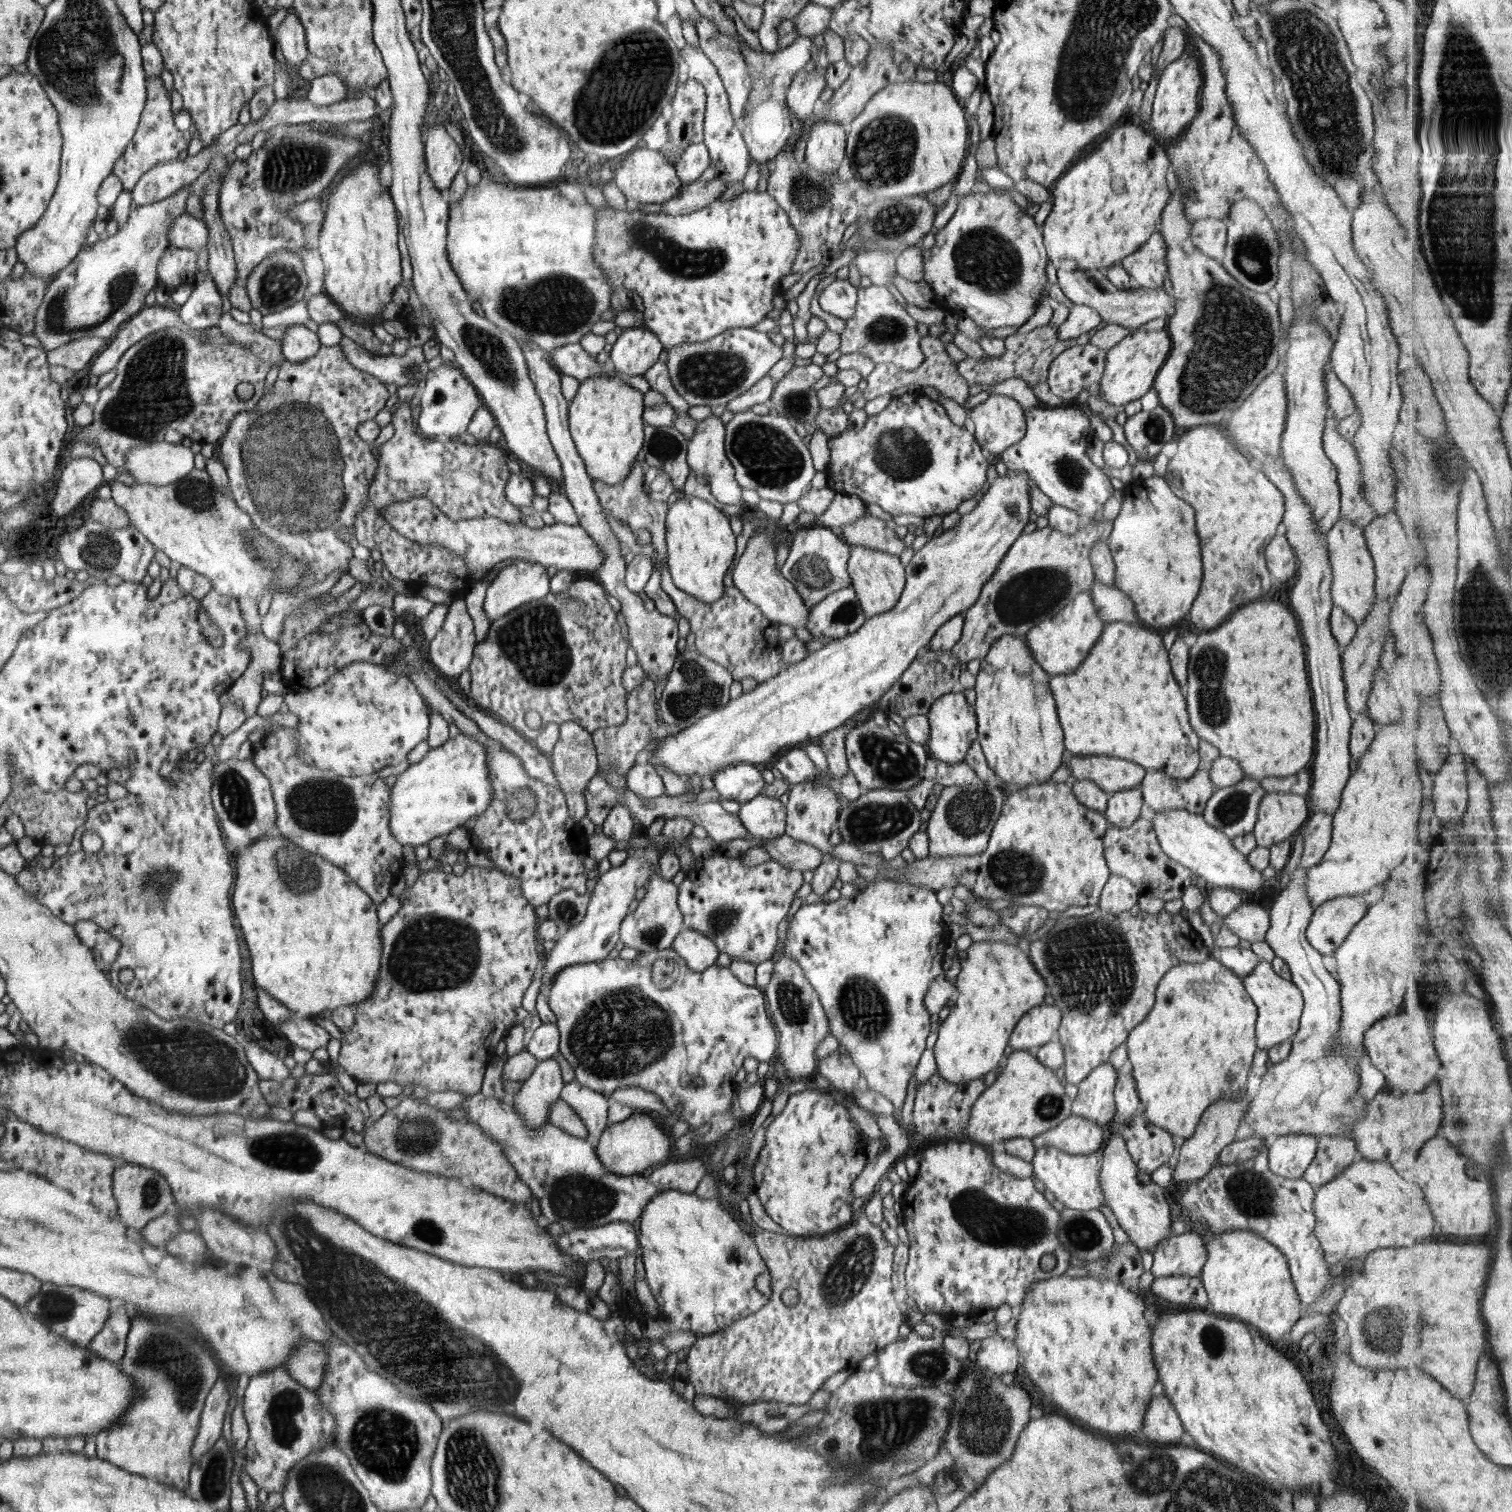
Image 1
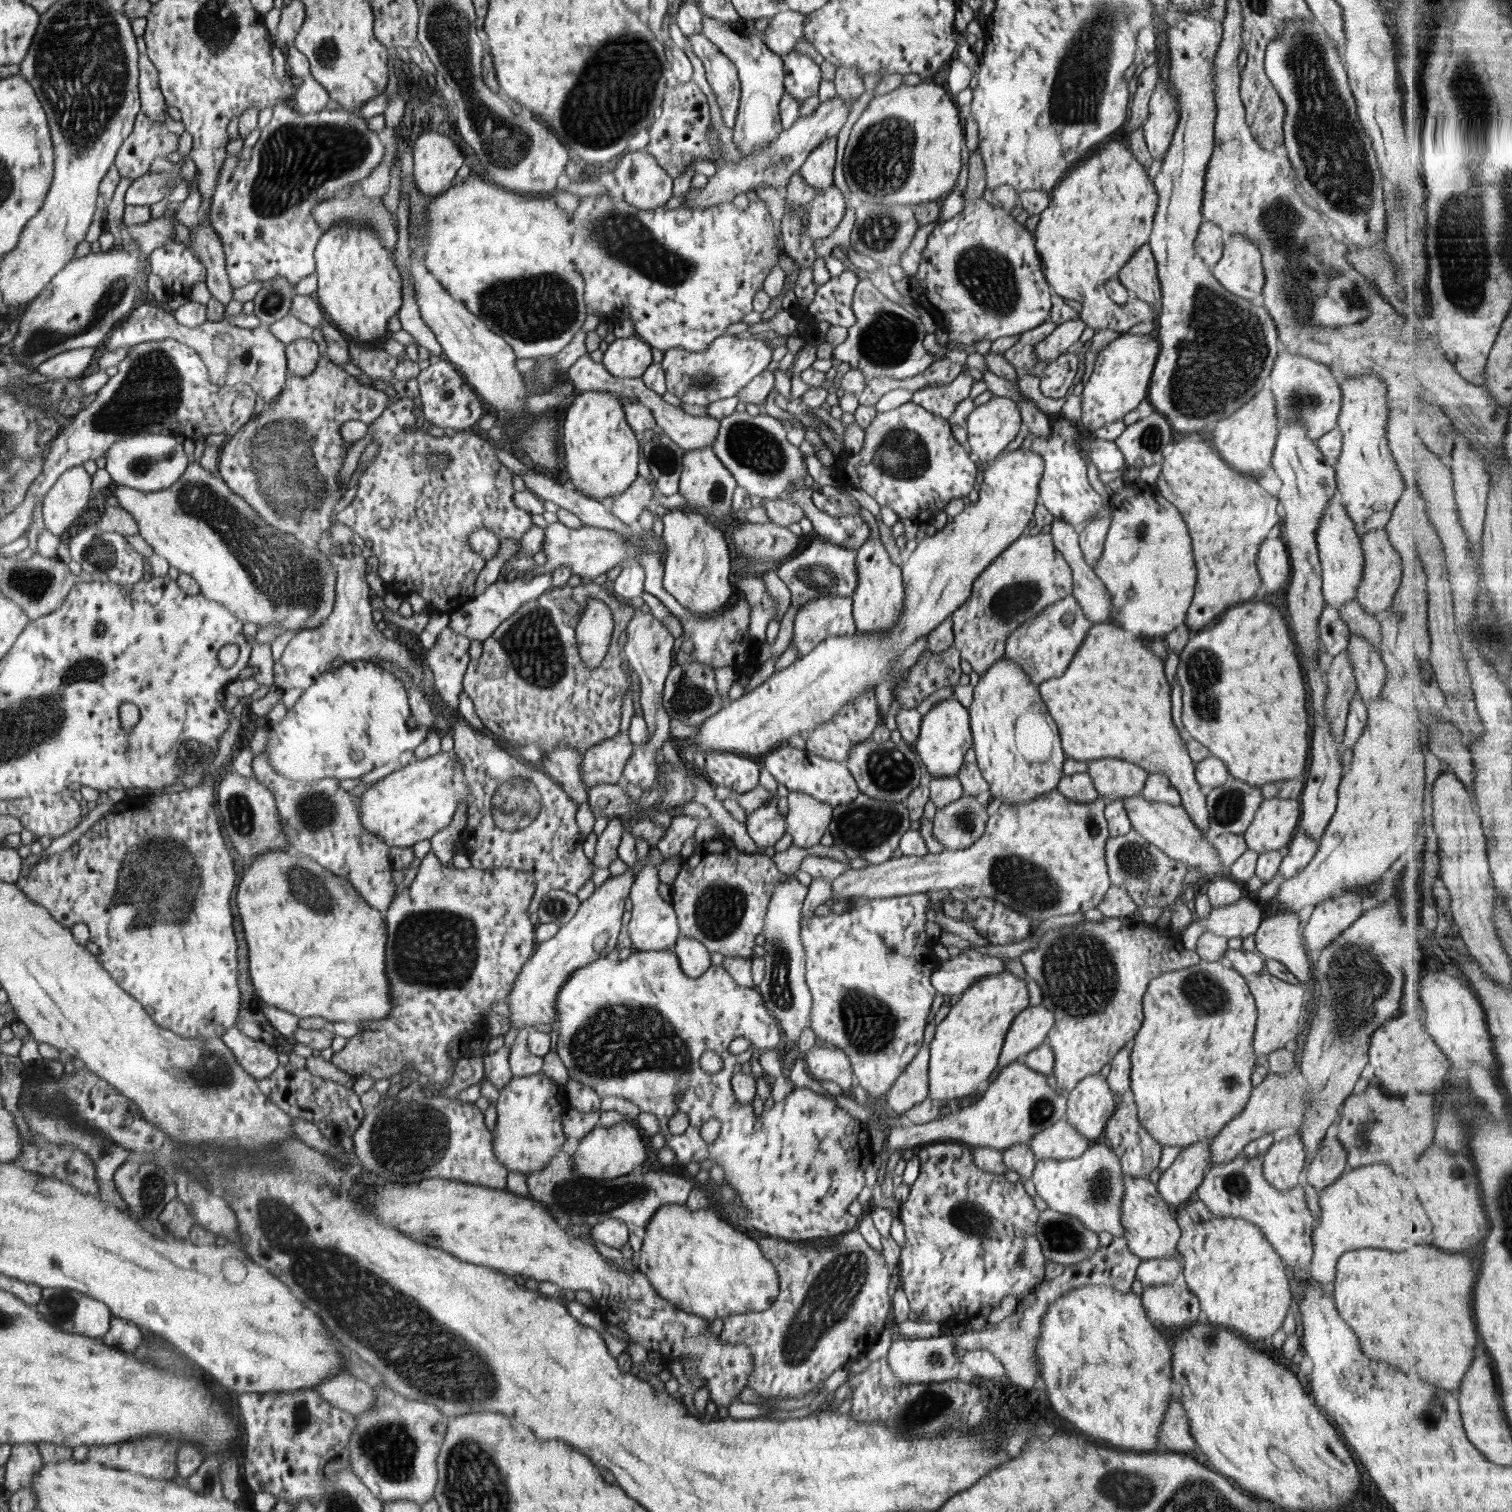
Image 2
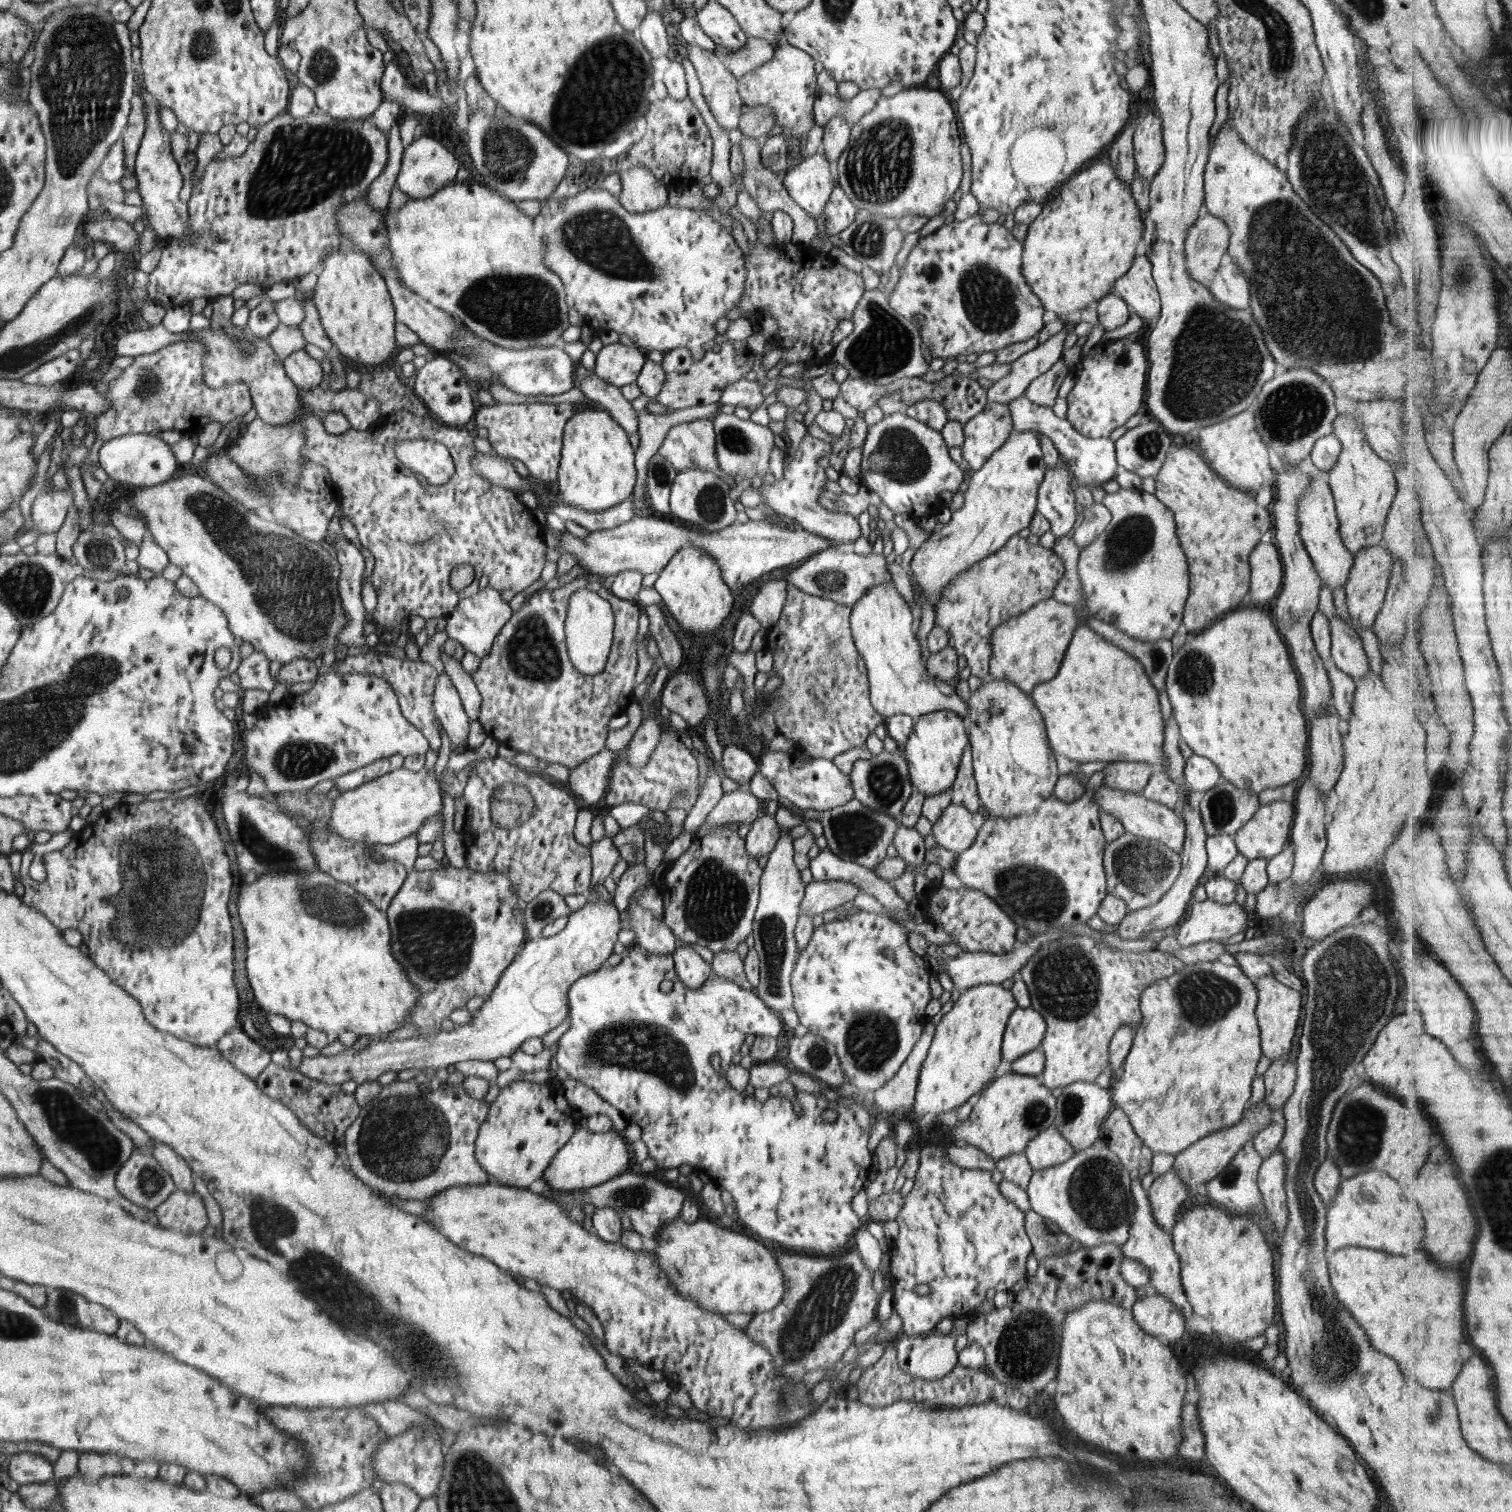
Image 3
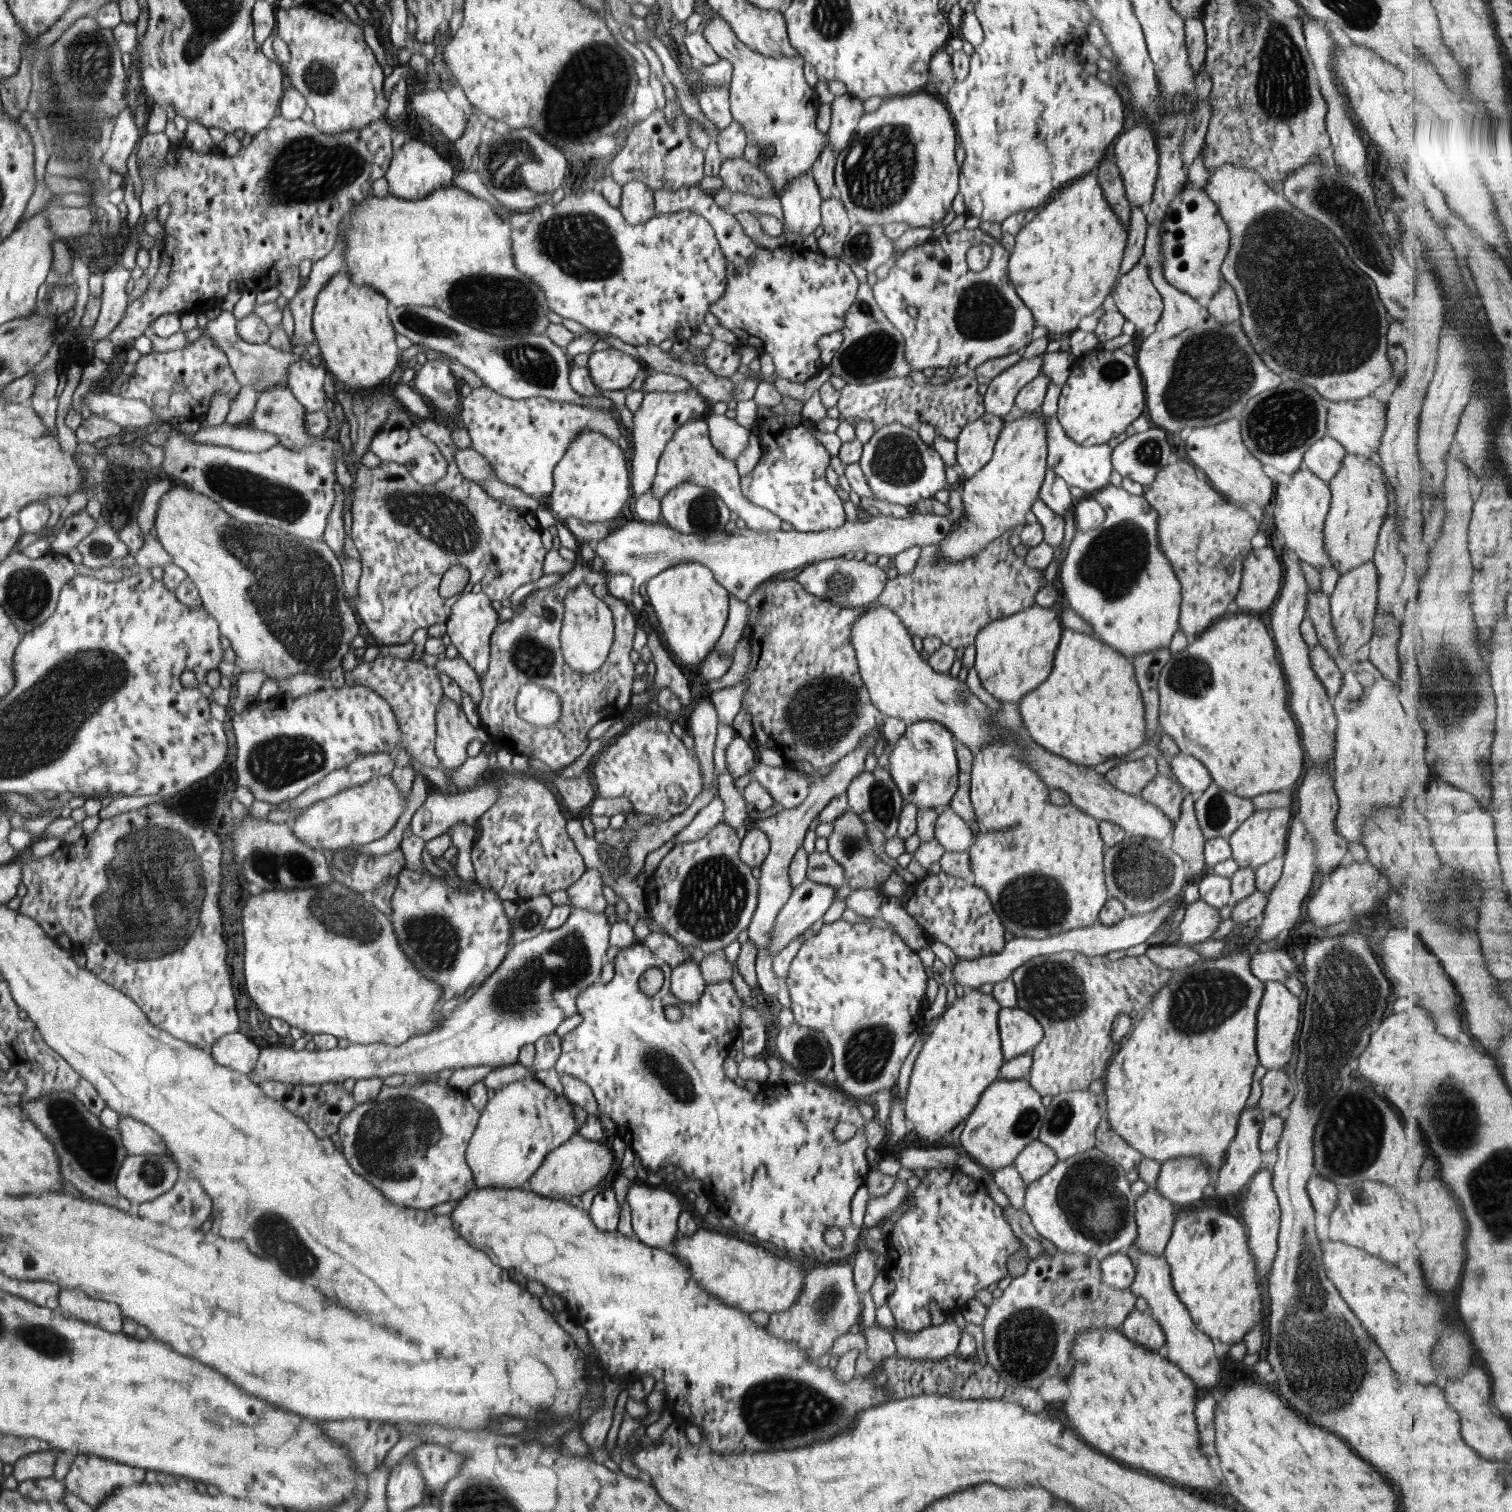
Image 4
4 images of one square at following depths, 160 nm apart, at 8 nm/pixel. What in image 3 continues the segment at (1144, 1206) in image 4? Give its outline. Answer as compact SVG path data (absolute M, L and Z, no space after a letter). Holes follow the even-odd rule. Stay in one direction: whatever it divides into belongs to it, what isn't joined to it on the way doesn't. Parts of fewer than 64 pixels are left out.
M1170 1169L1154 1179L1147 1193L1157 1223L1171 1233L1178 1210L1189 1195L1187 1184L1176 1169Z

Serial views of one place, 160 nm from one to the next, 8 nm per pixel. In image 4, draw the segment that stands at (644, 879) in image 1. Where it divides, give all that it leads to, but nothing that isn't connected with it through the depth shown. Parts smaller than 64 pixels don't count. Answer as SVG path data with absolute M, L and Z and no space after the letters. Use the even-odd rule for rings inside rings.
M572 907L568 920L554 930L544 930L534 938L516 943L507 957L494 973L479 987L478 991L445 1017L440 1030L426 1035L414 1035L406 1043L389 1045L382 1043L358 1044L350 1043L345 1048L332 1046L330 1049L294 1051L292 1047L262 1046L260 1056L250 1075L257 1083L265 1080L283 1081L296 1084L343 1083L348 1078L354 1080L386 1078L395 1074L410 1075L436 1072L448 1074L451 1070L477 1066L504 1067L518 1062L519 1052L527 1044L535 1042L555 1032L566 1018L578 1013L577 996L591 984L600 983L603 960L608 952L611 925L605 913Z

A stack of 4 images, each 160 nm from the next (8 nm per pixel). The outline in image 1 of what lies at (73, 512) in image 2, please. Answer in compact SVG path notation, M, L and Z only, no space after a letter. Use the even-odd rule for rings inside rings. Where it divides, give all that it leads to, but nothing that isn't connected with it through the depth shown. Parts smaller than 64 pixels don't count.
M94 457L68 459L56 481L55 497L49 502L52 519L61 519L75 510L88 494L105 484L102 473L103 466Z

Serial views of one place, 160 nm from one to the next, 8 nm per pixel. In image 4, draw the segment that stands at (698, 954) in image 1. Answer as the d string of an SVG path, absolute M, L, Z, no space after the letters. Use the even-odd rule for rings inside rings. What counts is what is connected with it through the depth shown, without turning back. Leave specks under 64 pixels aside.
M695 961L682 962L671 973L671 993L682 1002L695 1003L705 989L705 980L700 966Z

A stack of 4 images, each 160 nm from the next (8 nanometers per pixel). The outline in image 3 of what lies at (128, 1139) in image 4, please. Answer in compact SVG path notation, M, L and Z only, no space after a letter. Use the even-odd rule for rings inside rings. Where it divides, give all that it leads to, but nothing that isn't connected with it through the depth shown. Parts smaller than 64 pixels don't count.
M156 1140L153 1141L155 1143L153 1144L152 1156L156 1157L162 1167L171 1173L178 1188L186 1192L194 1190L193 1172L188 1163L171 1146Z

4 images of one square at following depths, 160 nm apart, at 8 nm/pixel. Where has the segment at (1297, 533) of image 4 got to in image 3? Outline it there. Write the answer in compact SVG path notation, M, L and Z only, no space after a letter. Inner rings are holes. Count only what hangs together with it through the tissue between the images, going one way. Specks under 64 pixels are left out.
M1321 477L1312 478L1308 489L1298 502L1297 515L1299 522L1299 535L1312 559L1318 576L1326 588L1332 591L1342 587L1348 580L1350 569L1354 564L1354 556L1345 547L1339 531L1339 520L1335 509L1335 500L1328 482Z

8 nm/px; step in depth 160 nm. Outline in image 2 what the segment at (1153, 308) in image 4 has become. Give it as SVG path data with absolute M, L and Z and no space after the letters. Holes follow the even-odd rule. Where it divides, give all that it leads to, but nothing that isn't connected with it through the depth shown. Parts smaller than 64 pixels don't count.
M1143 244L1119 270L1119 281L1140 300L1154 304L1160 300L1161 284L1157 266L1149 244Z

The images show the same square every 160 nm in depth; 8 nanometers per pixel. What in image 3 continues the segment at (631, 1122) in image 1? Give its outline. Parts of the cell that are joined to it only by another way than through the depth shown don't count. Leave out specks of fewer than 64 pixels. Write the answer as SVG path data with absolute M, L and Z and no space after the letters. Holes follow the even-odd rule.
M578 1127L570 1142L552 1159L551 1166L543 1174L543 1179L552 1190L580 1191L608 1182L629 1170L632 1162L633 1152L623 1132L619 1133L612 1128L603 1133L595 1133Z

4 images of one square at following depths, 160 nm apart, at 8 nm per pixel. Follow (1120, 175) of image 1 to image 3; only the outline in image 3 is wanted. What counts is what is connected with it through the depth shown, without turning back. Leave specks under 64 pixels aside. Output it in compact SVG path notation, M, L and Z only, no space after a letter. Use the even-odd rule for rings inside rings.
M1099 159L1070 176L1042 205L1042 212L1029 224L1023 240L1022 274L1045 310L1052 310L1061 318L1076 310L1082 311L1110 293L1112 282L1131 267L1145 224L1131 186L1118 178L1110 163Z

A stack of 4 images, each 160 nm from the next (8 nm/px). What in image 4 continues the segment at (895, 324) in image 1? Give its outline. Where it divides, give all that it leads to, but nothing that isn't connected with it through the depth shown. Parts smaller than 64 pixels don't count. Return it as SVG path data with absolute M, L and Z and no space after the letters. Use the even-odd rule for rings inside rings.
M860 283L855 301L846 311L841 330L842 345L834 354L829 370L847 384L872 384L883 379L907 377L912 371L904 358L904 337L884 314L868 283Z

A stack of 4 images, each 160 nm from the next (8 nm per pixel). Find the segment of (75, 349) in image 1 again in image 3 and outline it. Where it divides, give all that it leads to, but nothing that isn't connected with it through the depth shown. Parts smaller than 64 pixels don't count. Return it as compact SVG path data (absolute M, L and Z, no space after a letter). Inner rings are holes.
M72 349L62 356L38 366L36 370L26 374L21 380L24 384L52 386L69 381L80 366L80 350Z

